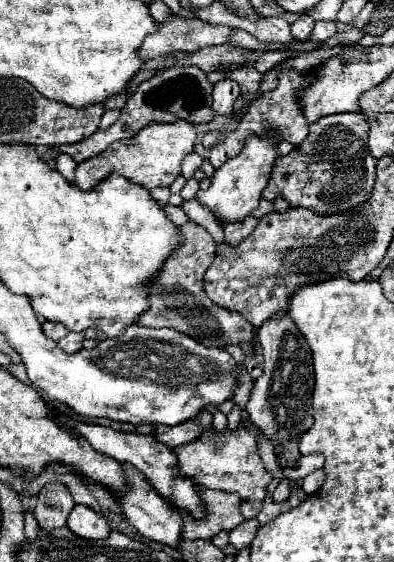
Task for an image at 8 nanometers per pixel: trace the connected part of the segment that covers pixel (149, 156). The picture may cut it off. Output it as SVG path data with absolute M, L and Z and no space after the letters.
M186 120L174 124L152 122L144 126L136 136L126 140L116 140L102 154L92 156L82 164L78 164L74 172L74 184L82 190L88 190L94 188L110 172L118 172L126 176L132 184L140 184L146 190L152 190L156 186L170 186L180 176L180 162L186 154L194 150L194 142L196 142L194 126Z

